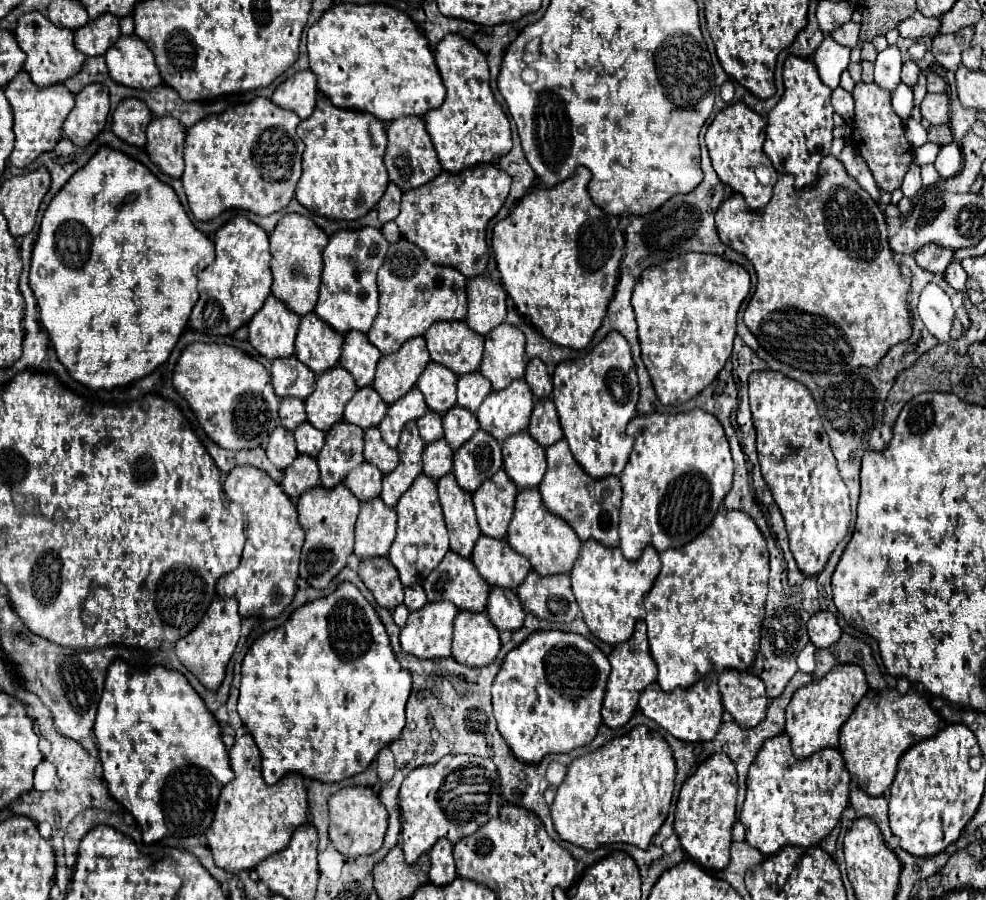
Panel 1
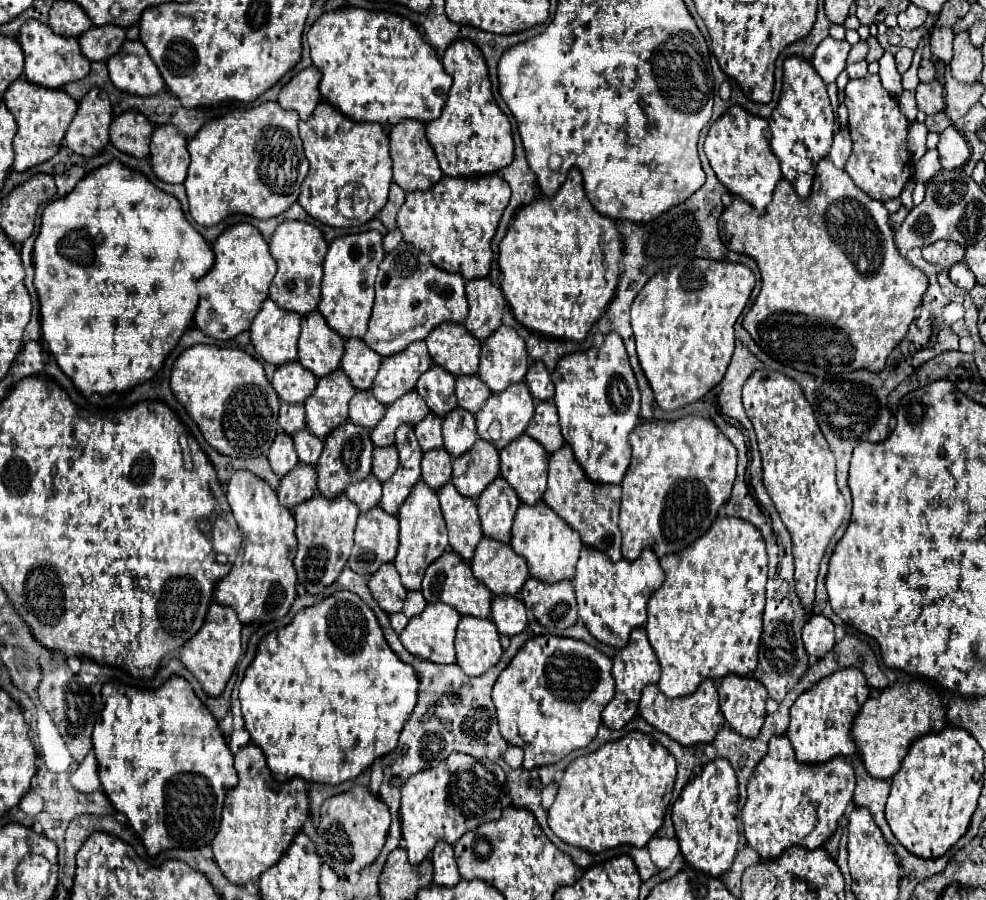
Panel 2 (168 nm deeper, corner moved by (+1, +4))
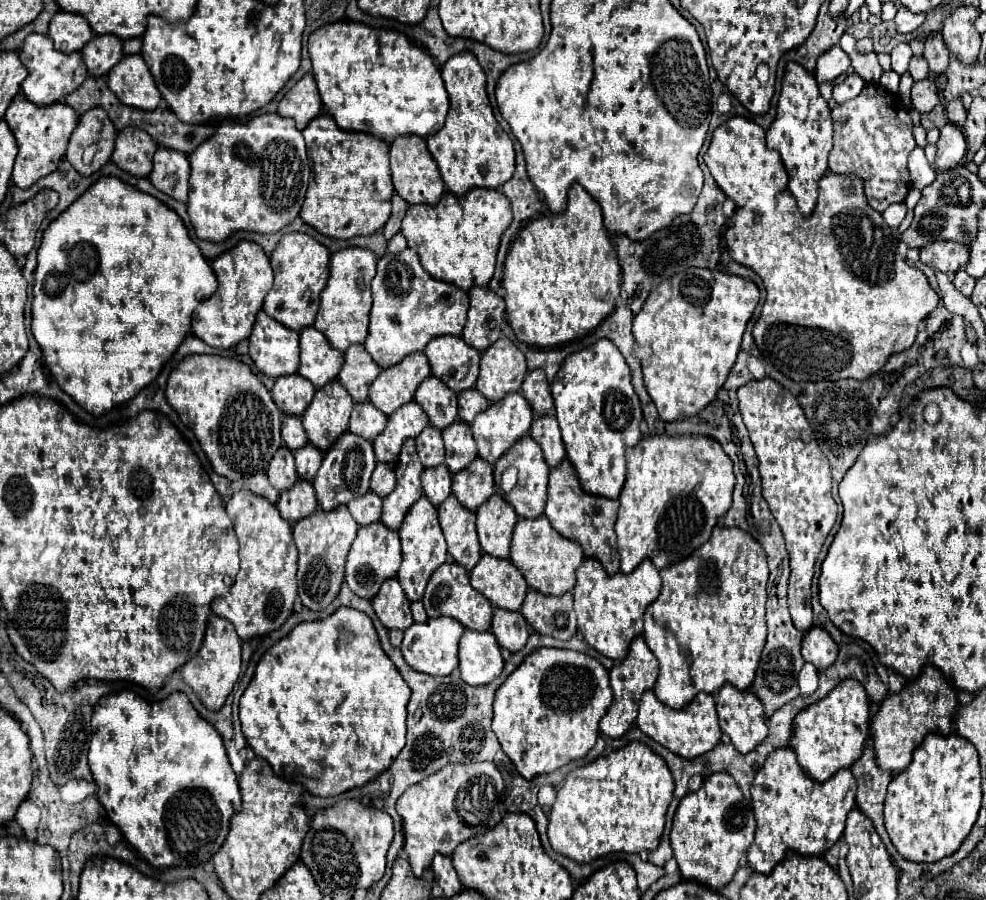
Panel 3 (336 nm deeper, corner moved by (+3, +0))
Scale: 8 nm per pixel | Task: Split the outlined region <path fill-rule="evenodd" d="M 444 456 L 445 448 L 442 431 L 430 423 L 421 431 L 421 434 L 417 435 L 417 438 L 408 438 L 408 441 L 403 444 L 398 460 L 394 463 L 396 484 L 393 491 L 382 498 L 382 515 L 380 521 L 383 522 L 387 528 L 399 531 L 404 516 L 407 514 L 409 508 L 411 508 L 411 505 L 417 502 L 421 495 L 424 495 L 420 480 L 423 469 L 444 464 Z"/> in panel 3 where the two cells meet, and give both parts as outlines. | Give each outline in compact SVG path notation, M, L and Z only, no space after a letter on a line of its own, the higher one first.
M429 423L414 440L419 461L424 468L444 464L445 448L441 430Z
M408 438L403 444L398 460L394 463L396 484L392 492L382 498L382 515L380 521L399 531L405 514L411 505L424 495L420 480L424 466L419 461L414 438Z

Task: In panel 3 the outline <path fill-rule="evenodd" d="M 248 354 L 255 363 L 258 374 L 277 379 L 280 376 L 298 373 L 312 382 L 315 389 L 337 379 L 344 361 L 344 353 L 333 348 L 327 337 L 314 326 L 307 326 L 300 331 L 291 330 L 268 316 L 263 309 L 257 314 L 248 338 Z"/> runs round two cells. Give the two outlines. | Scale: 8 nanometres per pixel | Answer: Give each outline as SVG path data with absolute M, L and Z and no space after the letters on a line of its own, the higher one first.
M261 309L248 338L248 354L258 374L277 379L297 373L300 360L299 333L286 328Z
M307 326L299 333L300 360L297 373L319 389L337 379L344 361L344 353L331 346L327 337Z

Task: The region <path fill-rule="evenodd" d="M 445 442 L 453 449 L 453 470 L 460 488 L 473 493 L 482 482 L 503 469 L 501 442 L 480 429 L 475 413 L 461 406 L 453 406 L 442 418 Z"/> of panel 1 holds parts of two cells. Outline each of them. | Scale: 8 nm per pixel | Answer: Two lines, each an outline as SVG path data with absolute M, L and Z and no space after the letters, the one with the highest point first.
M453 406L442 418L445 442L456 451L464 442L470 440L480 429L475 413L461 406Z
M482 429L453 451L453 470L460 488L473 493L482 482L503 469L501 442Z

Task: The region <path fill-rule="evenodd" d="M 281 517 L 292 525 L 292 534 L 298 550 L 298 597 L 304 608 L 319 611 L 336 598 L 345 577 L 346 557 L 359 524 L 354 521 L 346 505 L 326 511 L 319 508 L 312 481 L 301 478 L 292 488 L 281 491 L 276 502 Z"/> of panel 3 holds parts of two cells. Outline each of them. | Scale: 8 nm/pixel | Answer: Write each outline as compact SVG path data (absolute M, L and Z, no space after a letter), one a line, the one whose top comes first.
M301 478L292 488L281 491L276 505L281 517L290 525L295 525L301 518L310 516L319 509L312 481Z
M346 505L326 511L317 509L292 525L292 534L298 550L297 585L298 597L304 608L319 611L336 598L345 577L346 557L349 553L359 524L354 521Z

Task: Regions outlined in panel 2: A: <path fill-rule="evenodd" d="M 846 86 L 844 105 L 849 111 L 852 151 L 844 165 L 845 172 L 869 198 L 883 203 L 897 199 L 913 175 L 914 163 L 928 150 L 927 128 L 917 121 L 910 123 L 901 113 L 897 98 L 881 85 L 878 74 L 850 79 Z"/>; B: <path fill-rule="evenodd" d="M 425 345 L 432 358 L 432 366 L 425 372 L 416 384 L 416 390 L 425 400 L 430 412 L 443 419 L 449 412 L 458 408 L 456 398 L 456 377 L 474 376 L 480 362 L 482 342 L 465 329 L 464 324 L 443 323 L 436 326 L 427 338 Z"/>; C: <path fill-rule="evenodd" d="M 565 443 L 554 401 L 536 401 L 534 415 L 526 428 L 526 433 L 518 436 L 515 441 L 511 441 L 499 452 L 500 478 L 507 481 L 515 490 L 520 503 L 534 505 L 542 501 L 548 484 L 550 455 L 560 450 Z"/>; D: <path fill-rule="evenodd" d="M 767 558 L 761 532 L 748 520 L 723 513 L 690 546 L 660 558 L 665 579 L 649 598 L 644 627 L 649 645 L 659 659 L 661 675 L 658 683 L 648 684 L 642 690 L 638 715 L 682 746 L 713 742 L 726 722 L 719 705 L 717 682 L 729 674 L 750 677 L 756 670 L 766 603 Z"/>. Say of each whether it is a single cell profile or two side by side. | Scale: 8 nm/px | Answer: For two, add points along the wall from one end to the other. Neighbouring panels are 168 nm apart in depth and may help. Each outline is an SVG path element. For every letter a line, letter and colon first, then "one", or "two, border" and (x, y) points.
A: two, border (910, 123), (906, 141), (910, 157), (914, 162)
B: two, border (432, 363), (434, 362), (444, 367), (455, 377)
C: two, border (525, 433), (538, 441), (550, 454)
D: two, border (716, 682), (711, 677), (707, 677), (691, 693), (674, 697), (666, 697), (656, 684)

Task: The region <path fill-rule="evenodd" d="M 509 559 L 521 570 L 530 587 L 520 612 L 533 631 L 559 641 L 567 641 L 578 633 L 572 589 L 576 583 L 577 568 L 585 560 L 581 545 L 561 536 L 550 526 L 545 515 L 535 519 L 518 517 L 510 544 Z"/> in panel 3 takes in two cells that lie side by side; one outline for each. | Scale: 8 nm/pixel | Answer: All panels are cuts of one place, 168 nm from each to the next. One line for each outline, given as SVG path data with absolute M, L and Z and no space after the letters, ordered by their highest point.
M542 515L535 519L518 517L509 559L521 570L530 589L538 590L541 594L561 596L575 587L576 571L585 560L585 554L579 543L561 536L550 526L547 516Z
M529 589L520 612L538 634L567 641L578 633L572 591L561 596L550 596Z

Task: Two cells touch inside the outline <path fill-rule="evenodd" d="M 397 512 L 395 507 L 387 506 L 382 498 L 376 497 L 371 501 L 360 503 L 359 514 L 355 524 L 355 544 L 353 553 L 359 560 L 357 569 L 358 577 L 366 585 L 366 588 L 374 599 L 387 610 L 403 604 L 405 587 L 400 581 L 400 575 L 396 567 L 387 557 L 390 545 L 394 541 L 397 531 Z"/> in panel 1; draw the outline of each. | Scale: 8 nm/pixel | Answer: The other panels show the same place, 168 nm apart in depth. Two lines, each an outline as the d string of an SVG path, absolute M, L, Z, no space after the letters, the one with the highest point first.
M382 498L360 503L353 549L358 560L387 557L396 535L397 518L395 507L387 506Z
M388 557L364 558L359 559L359 562L358 577L372 592L379 606L392 611L396 606L403 604L405 587L400 581L398 570Z

